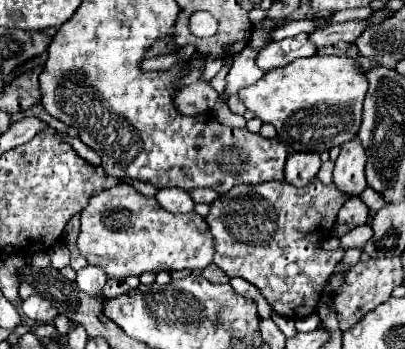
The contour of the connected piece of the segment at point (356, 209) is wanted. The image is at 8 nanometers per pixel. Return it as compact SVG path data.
M348 198L344 202L344 206L340 208L338 212L338 218L336 218L336 226L332 230L332 234L336 238L344 236L346 232L350 232L352 228L356 226L362 226L368 222L368 206L360 200L360 198Z

